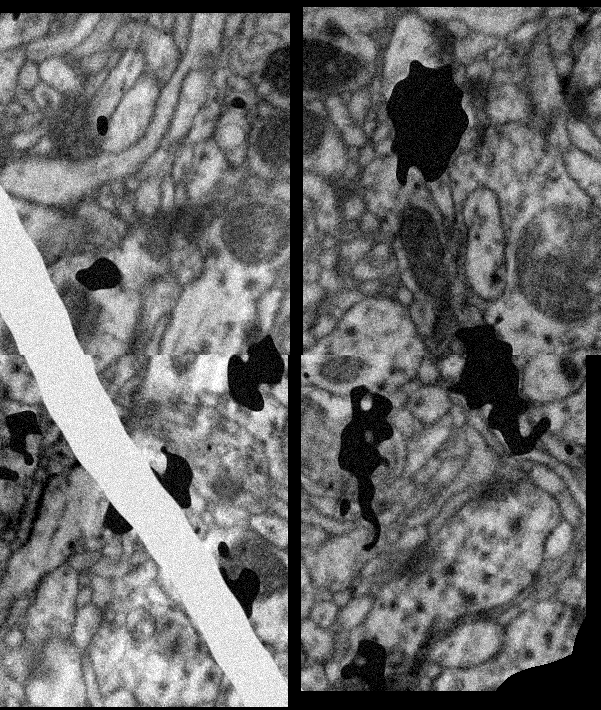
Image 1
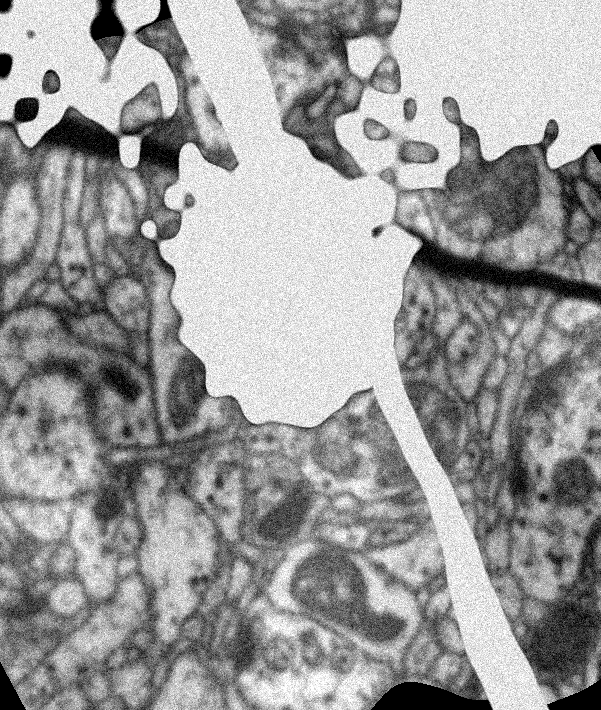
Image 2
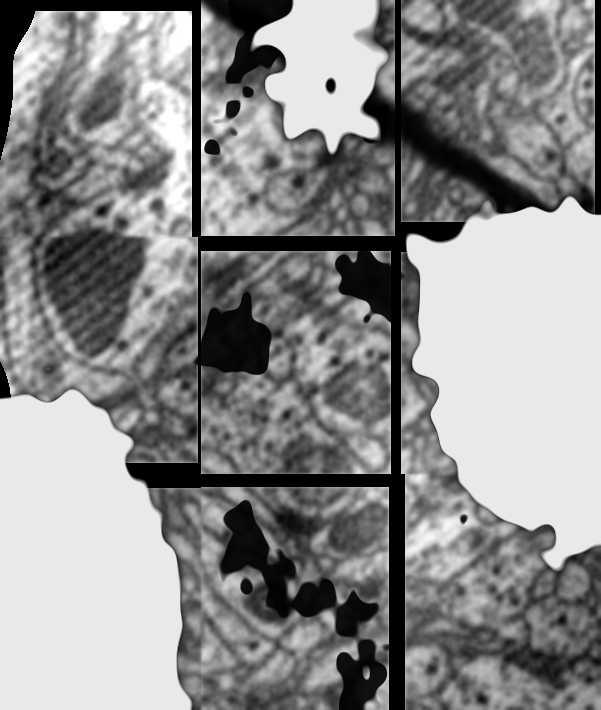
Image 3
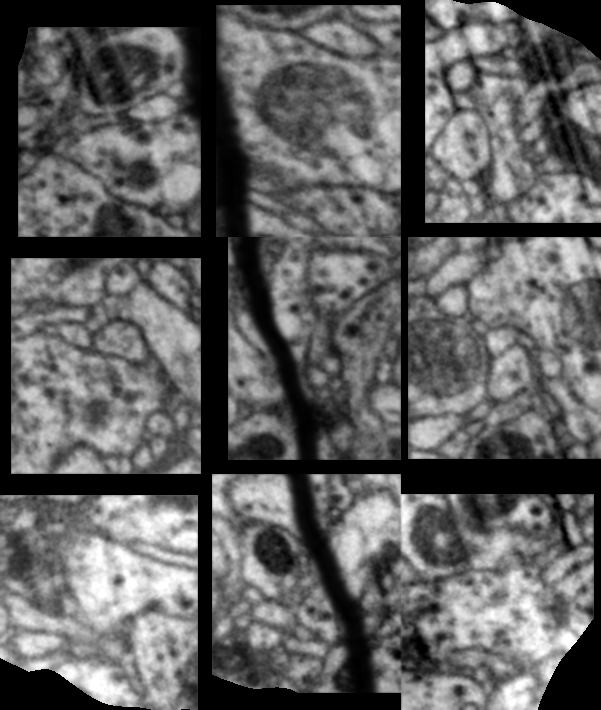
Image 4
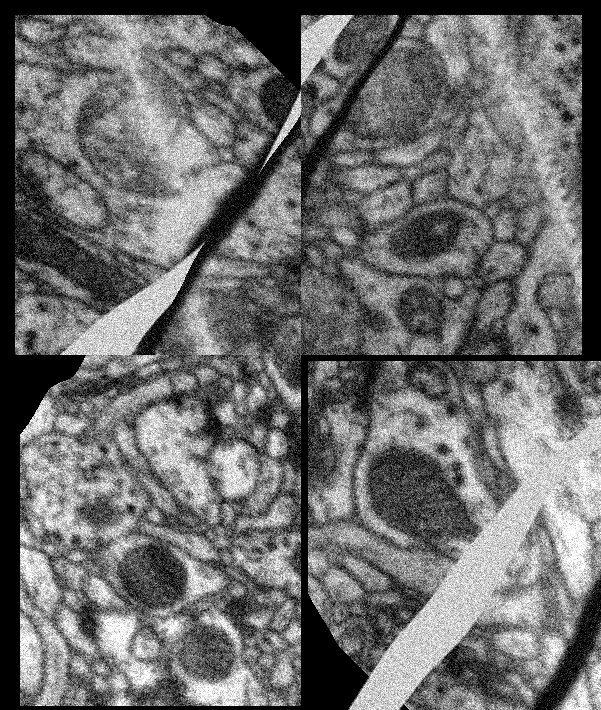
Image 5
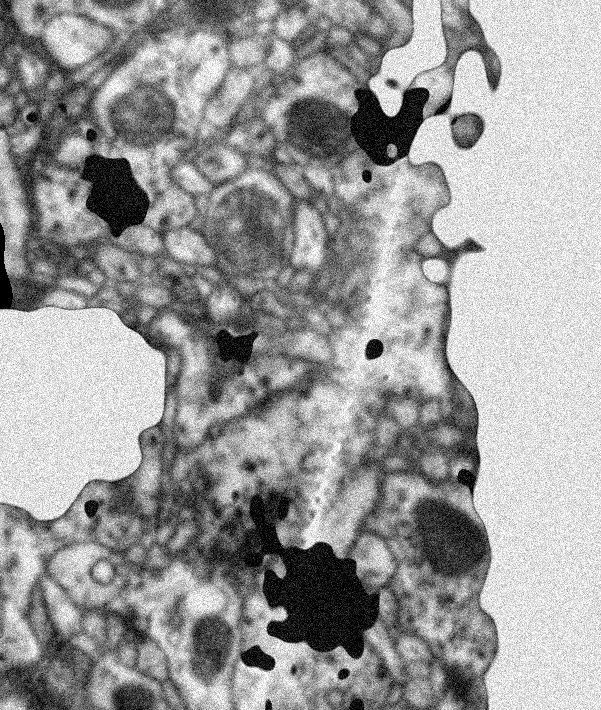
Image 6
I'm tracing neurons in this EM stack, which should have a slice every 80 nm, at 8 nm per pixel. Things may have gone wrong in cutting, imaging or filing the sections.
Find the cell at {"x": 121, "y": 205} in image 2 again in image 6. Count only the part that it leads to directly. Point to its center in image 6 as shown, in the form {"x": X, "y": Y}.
{"x": 372, "y": 564}

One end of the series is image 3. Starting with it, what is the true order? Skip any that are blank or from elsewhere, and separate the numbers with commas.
3, 5, 1, 2, 4, 6

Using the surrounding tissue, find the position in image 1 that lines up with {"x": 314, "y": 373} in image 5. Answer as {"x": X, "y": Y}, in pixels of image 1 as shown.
{"x": 100, "y": 159}

